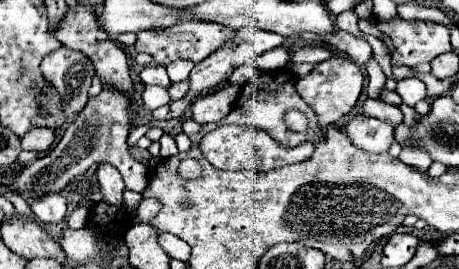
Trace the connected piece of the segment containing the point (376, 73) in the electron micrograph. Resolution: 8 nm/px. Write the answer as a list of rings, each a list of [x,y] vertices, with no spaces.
[[[372,60],[372,62],[366,66],[366,72],[368,72],[368,97],[380,99],[380,90],[384,90],[384,84],[387,79],[384,72],[382,72],[382,68],[378,66],[376,60]]]

